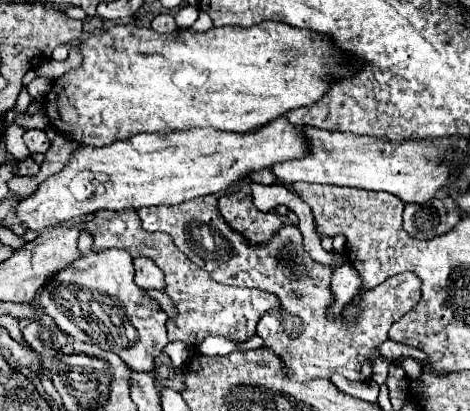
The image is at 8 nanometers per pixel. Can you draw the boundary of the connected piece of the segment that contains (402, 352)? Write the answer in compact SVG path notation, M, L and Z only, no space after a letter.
M385 341L385 343L381 343L379 347L377 347L377 351L385 357L385 359L389 359L389 361L395 361L395 359L399 359L399 357L413 357L415 361L419 361L421 365L429 365L429 361L427 361L427 355L423 353L423 351L419 351L419 349L415 349L415 347L409 347L409 345L401 345L401 343L395 343L395 341Z

